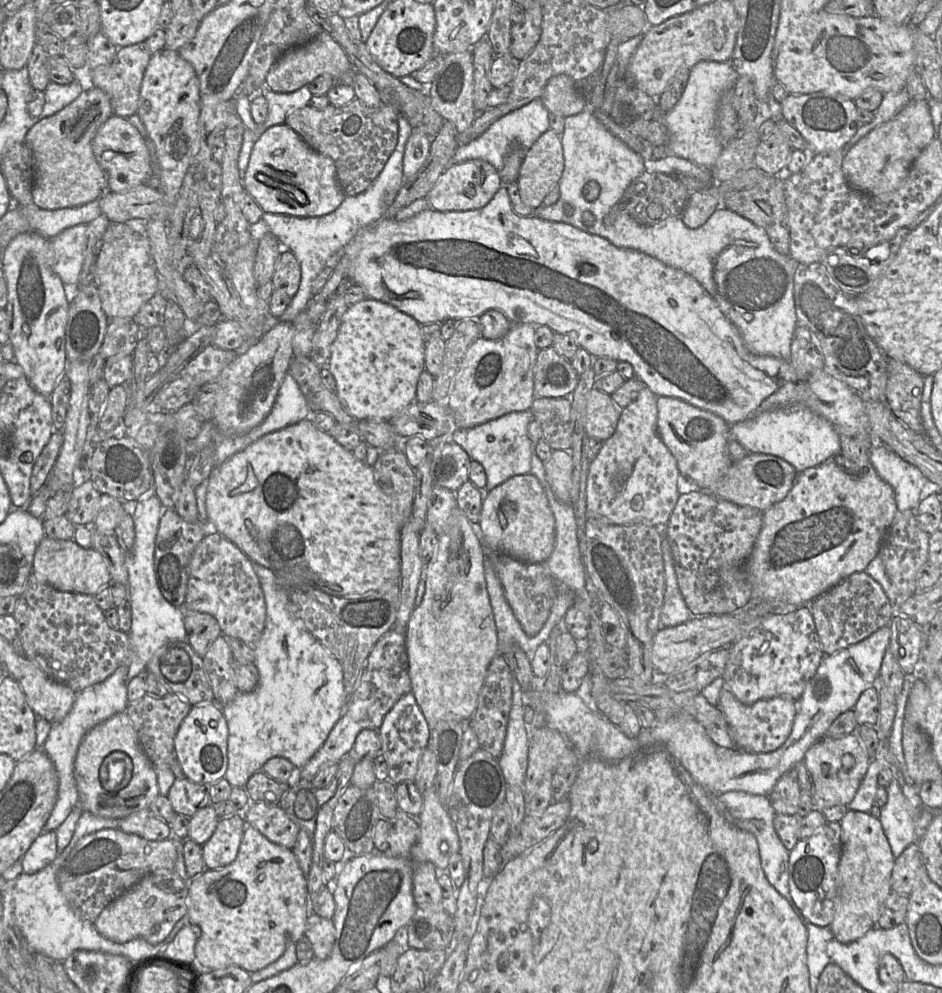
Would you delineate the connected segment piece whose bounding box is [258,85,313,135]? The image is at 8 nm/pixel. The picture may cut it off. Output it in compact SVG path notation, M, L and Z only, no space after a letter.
M307 85L291 93L277 93L267 87L261 88L259 93L268 103L268 115L265 122L258 125L258 135L274 125L283 124L289 113L309 105L313 96Z

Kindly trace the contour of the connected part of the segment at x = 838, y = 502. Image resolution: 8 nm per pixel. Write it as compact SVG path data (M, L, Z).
M830 457L816 466L797 473L795 482L786 497L763 512L761 530L745 564L745 572L751 585L751 599L763 600L767 603L771 603L773 614L786 614L813 601L819 595L823 594L852 573L864 571L868 564L878 555L896 513L897 506L894 498L894 490L878 475L872 465L865 469L859 469L859 472L848 472L838 464L835 457Z

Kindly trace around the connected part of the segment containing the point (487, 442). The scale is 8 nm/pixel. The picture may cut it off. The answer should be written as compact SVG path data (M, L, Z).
M530 410L511 412L473 428L456 429L451 435L451 440L461 446L472 461L483 466L487 476L487 492L513 476L530 473L532 443L528 436L528 427L533 419Z

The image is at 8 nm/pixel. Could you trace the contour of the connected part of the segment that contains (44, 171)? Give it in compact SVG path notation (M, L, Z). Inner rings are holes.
M97 87L81 92L77 99L56 114L33 125L25 136L34 160L33 203L40 209L78 207L99 199L106 192L106 178L92 150L92 140L101 125L113 114L109 96Z

